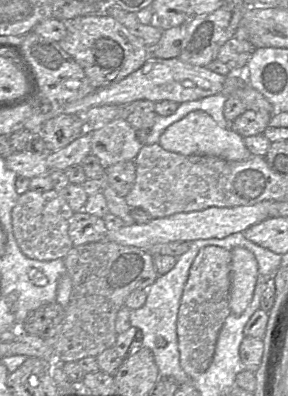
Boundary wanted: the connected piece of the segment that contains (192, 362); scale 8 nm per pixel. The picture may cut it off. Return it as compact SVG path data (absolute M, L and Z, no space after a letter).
M206 246L195 257L185 283L177 317L180 365L190 378L197 378L211 364L218 334L230 315L231 252Z

